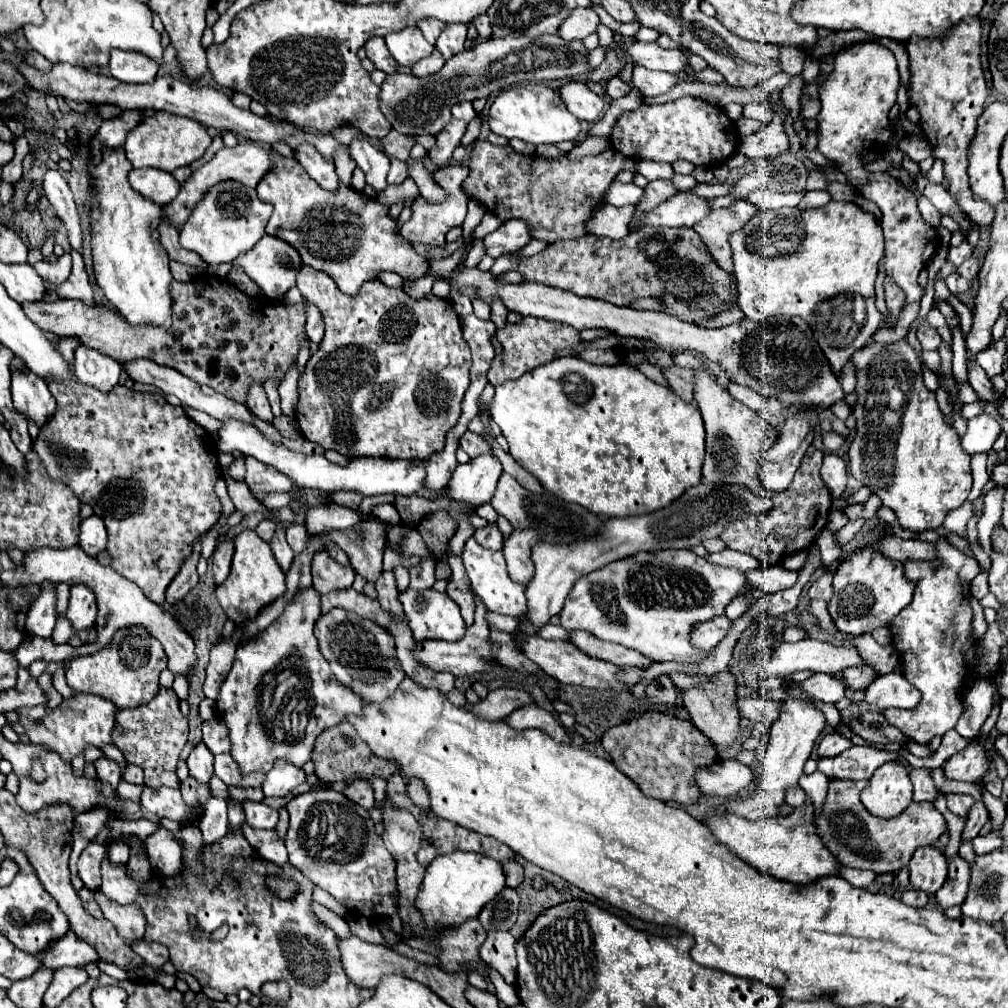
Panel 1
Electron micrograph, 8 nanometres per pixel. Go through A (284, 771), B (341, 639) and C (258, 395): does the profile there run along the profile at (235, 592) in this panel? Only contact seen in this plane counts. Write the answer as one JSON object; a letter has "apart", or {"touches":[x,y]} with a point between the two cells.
{"A":"apart","B":"apart","C":"apart"}

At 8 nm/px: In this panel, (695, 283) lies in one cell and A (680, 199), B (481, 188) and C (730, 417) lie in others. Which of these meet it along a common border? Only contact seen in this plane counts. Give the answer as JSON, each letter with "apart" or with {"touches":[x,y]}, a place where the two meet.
{"A":{"touches":[662,226]},"B":{"touches":[567,238]},"C":"apart"}

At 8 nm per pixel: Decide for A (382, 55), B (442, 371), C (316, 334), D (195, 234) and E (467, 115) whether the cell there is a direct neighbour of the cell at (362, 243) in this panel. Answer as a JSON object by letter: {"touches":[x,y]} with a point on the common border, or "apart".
{"A":"apart","B":{"touches":[336,282]},"C":"apart","D":{"touches":[268,203]},"E":"apart"}

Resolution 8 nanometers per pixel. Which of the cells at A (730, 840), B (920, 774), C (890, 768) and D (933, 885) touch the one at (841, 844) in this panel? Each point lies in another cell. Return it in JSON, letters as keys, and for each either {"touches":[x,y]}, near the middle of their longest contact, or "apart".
{"A":{"touches":[824,842]},"B":{"touches":[923,801]},"C":{"touches":[877,815]},"D":{"touches":[916,849]}}

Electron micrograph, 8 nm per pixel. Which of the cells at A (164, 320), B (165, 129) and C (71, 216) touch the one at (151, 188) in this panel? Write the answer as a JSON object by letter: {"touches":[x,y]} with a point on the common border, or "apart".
{"A":{"touches":[138,192]},"B":{"touches":[153,168]},"C":"apart"}

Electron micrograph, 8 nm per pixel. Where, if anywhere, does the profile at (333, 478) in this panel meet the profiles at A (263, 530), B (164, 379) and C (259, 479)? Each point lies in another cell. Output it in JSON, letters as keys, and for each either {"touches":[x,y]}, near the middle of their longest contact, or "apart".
{"A":"apart","B":{"touches":[236,419]},"C":{"touches":[272,467]}}

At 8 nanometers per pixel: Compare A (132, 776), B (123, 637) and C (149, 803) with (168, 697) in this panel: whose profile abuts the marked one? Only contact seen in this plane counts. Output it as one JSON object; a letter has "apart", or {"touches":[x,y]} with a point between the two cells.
{"A":{"touches":[141,768]},"B":{"touches":[143,703]},"C":{"touches":[162,785]}}

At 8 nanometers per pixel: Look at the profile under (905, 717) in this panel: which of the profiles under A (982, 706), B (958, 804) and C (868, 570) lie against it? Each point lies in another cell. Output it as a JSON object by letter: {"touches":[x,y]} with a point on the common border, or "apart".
{"A":{"touches":[963,703]},"B":"apart","C":{"touches":[912,596]}}

